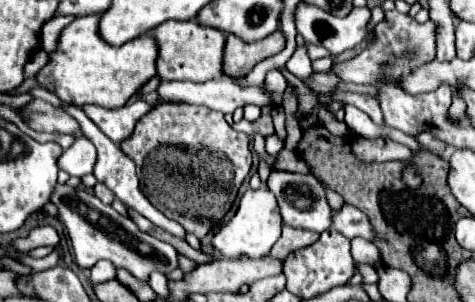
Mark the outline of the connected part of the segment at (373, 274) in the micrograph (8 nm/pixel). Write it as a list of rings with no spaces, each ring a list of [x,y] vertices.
[[[356,263],[357,273],[363,276],[363,282],[368,284],[377,284],[378,275],[375,268],[371,265]]]

